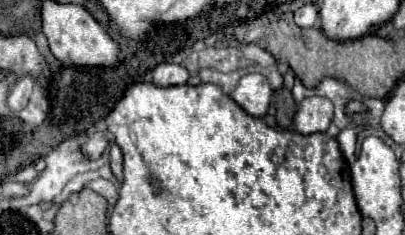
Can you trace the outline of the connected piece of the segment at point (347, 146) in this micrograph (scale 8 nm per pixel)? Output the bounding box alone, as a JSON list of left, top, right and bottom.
[336,124,365,165]

